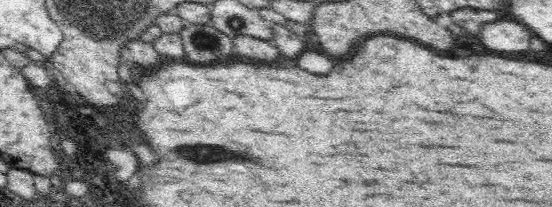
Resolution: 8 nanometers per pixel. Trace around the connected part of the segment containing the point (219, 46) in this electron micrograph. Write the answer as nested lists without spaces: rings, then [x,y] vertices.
[[[183,24],[177,33],[182,38],[185,57],[193,63],[225,61],[233,51],[233,37],[225,35],[212,25]]]

